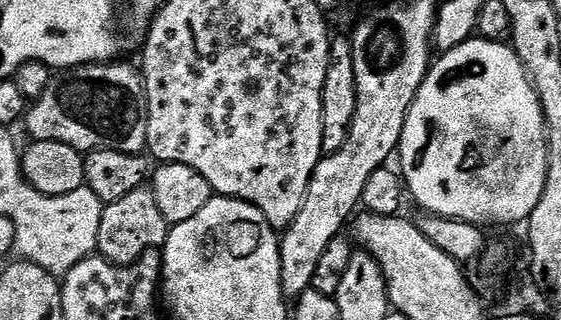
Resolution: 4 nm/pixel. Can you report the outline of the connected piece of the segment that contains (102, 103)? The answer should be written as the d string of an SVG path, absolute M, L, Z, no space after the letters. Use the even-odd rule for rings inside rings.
M99 62L97 64L82 64L79 68L67 68L58 70L53 73L48 82L48 86L44 90L44 94L40 94L38 100L33 101L29 105L28 111L24 117L24 125L30 131L29 139L35 140L51 140L52 142L67 143L80 153L88 153L97 148L111 148L112 150L120 150L121 152L141 153L146 148L146 139L148 138L148 102L146 101L146 83L142 80L141 71L137 67L134 68L130 64L122 64L123 62Z

